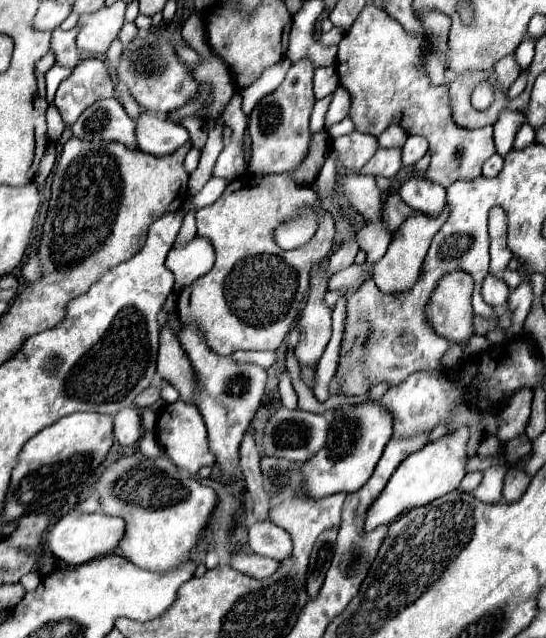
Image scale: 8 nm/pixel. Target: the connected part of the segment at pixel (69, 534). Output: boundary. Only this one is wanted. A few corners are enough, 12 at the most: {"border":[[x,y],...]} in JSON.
{"border":[[69,512],[45,546],[65,564],[113,552],[125,520]]}

